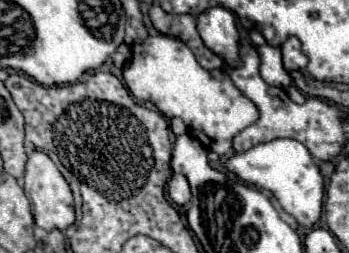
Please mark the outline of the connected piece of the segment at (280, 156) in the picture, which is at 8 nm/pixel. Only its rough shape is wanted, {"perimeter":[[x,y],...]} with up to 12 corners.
{"perimeter":[[272,140],[228,160],[304,228],[322,214],[324,180],[306,146]]}

